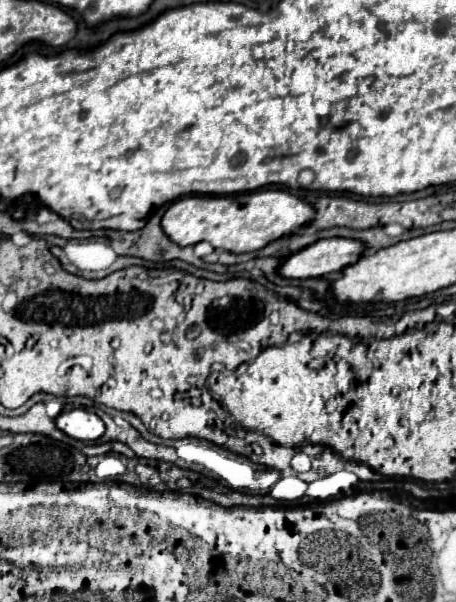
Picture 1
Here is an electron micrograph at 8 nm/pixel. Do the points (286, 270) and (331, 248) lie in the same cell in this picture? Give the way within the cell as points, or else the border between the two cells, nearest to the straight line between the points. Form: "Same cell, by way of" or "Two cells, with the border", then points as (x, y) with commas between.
Same cell, by way of (327, 249)

